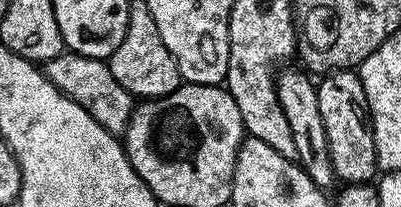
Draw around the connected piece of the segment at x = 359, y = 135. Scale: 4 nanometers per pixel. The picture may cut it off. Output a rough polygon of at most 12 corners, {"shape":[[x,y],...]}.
{"shape":[[354,70],[317,81],[334,175],[379,171],[370,103]]}

